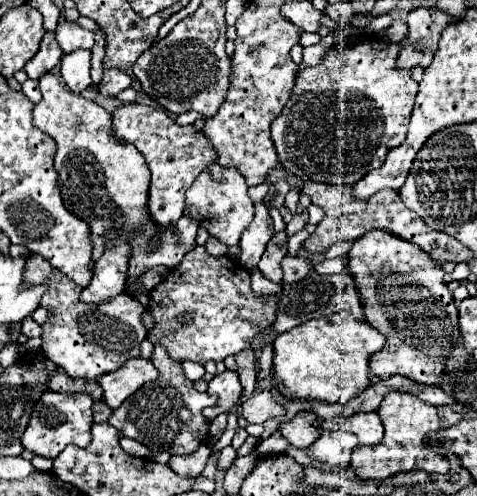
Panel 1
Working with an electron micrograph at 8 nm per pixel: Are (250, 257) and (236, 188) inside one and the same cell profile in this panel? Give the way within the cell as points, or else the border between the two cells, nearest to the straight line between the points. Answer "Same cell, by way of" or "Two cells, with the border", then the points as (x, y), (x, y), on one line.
Two cells, with the border (239, 245), (242, 233), (246, 230), (246, 227), (252, 222), (252, 219), (254, 218), (255, 209), (253, 202)

